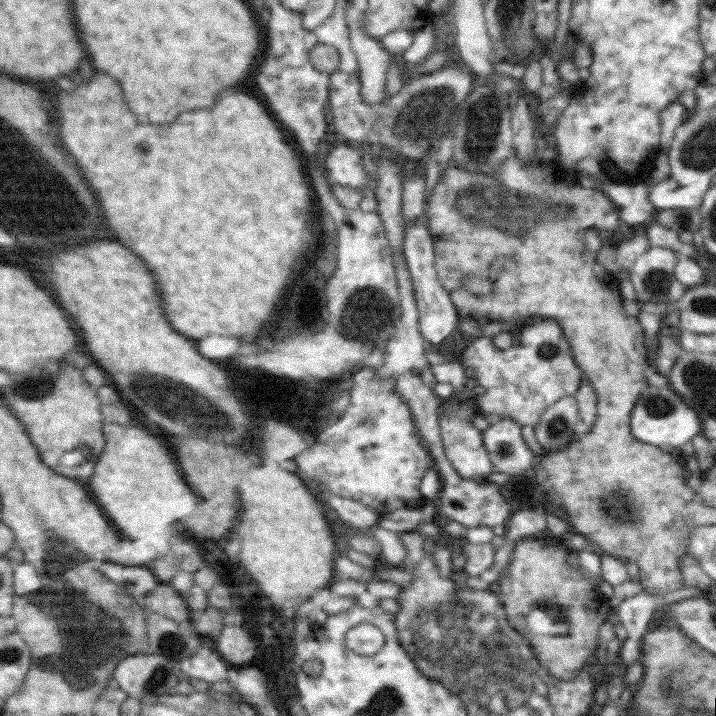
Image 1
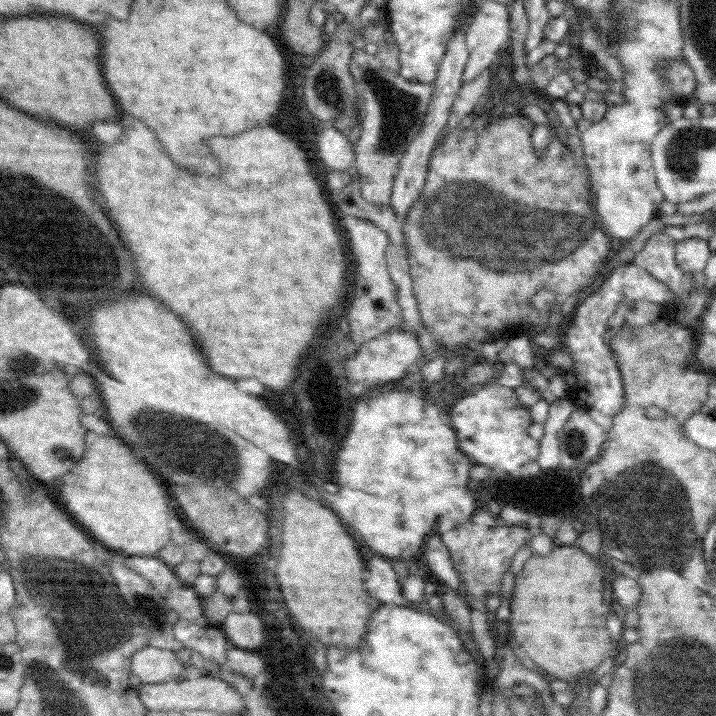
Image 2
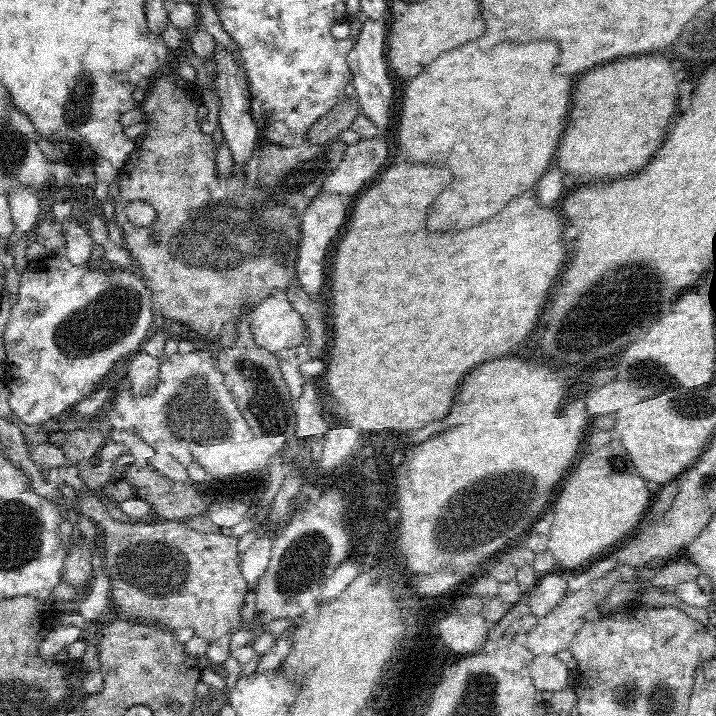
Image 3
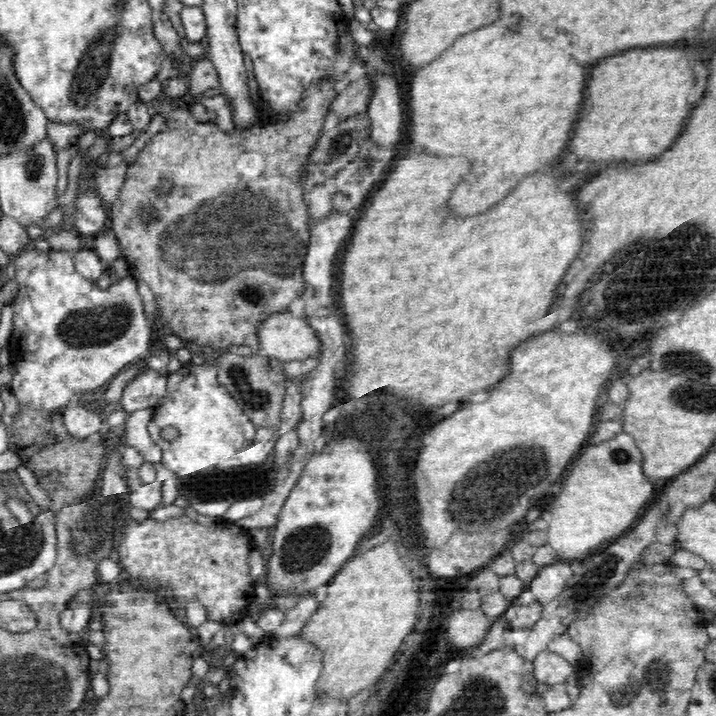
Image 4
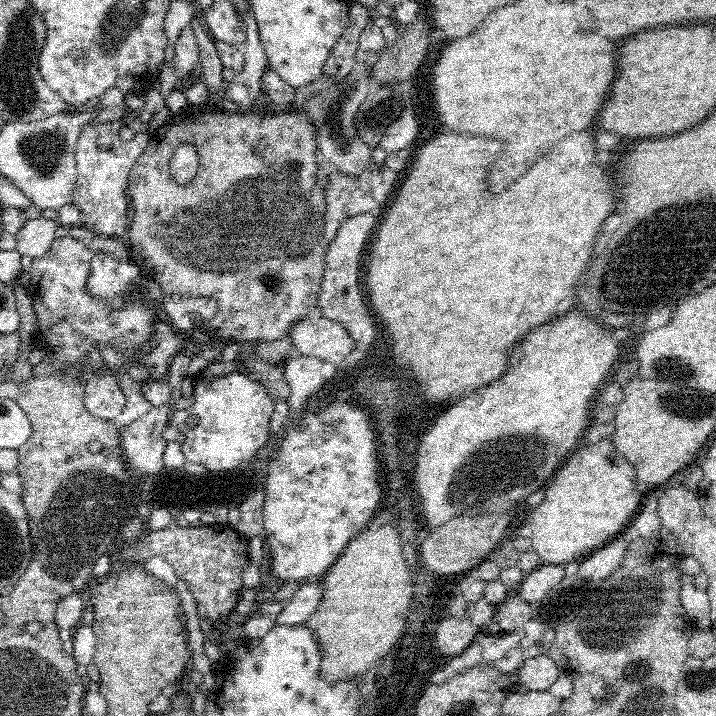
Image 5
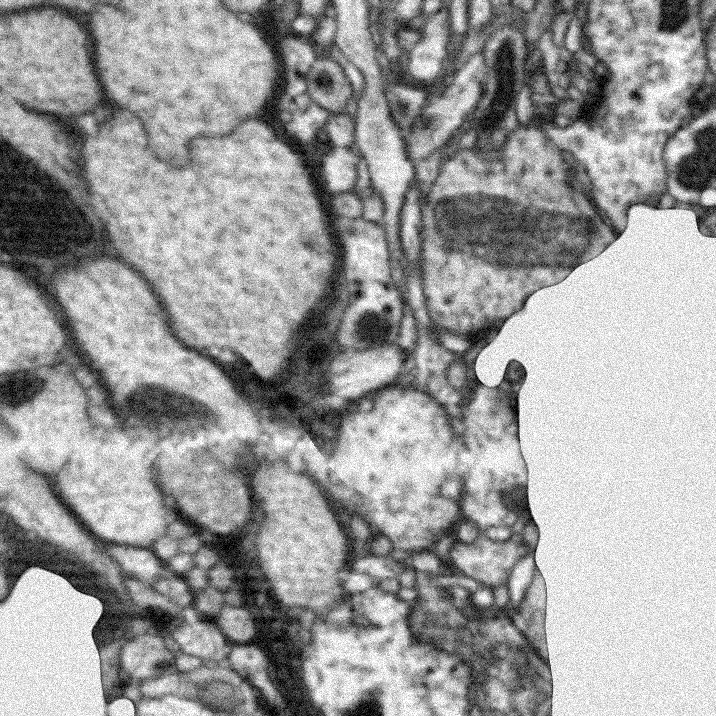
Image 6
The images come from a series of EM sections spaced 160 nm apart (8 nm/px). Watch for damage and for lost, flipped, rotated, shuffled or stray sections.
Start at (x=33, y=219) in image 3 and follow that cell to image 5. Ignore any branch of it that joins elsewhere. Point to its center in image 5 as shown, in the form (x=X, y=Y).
(x=41, y=158)

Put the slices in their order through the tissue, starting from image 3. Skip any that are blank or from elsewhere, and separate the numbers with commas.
3, 4, 5, 2, 6, 1

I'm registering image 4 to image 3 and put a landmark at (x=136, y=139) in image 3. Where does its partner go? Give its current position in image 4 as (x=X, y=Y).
(x=136, y=143)

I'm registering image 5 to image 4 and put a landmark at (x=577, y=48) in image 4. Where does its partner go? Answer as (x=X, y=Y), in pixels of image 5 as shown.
(x=593, y=41)

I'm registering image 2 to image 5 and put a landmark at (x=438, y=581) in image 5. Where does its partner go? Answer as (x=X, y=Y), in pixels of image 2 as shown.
(x=263, y=576)

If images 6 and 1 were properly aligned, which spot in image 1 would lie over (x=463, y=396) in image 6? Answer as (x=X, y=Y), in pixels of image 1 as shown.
(x=431, y=394)

